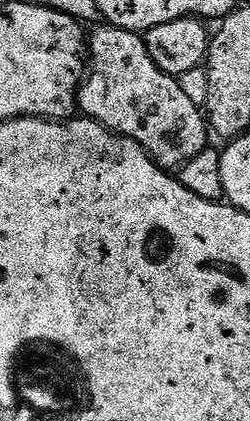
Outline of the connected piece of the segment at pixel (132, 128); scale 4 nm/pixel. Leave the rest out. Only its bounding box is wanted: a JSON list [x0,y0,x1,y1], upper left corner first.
[78,24,209,172]

